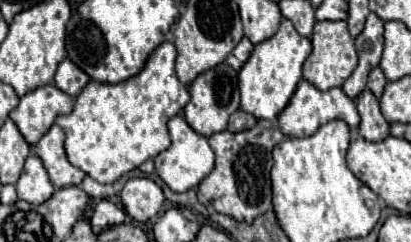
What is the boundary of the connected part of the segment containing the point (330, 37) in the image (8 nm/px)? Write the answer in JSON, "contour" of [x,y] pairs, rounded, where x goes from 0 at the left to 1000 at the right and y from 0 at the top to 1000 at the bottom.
{"contour":[[[771,87],[762,112],[757,178],[762,178],[762,202],[737,260],[737,318],[781,376],[830,360],[835,335],[869,277],[869,211],[859,186],[859,153],[844,128],[844,95],[839,87]]]}

